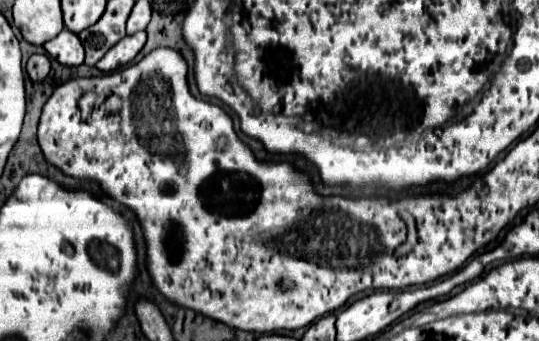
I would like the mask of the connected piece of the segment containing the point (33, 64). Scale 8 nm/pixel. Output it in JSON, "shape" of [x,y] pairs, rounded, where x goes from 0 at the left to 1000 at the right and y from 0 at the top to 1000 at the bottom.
{"shape":[[[59,161],[48,185],[48,214],[59,238],[78,238],[93,214],[93,173],[85,161]]]}

